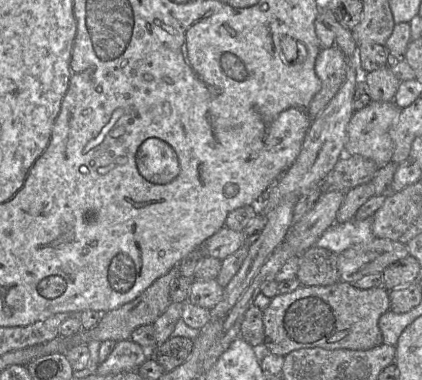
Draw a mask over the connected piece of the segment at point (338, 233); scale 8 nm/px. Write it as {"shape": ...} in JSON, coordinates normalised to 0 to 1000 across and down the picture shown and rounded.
{"shape":[[[884,568],[860,579],[841,574],[791,587],[746,639],[751,650],[775,653],[799,671],[848,645],[872,642],[891,624],[884,616]]]}

